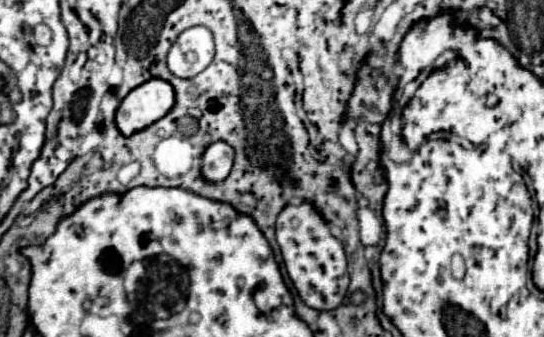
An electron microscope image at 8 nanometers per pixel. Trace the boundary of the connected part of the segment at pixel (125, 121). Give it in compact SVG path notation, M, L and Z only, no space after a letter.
M150 79L132 89L116 111L116 127L124 137L162 119L174 105L174 89L162 79Z

